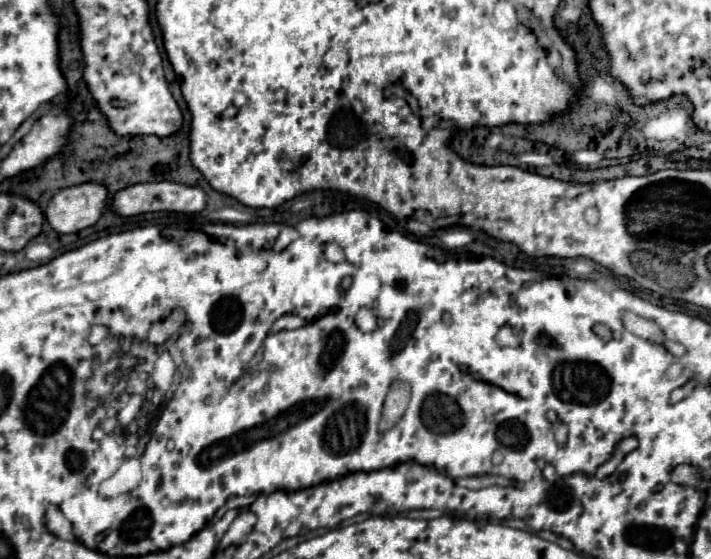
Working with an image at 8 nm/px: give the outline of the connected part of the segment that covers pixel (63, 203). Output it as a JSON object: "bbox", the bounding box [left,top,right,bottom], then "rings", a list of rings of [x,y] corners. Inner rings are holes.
{"bbox":[46,184,106,234],"rings":[[[80,184],[60,190],[46,208],[46,220],[58,234],[72,234],[98,222],[106,206],[106,188]]]}

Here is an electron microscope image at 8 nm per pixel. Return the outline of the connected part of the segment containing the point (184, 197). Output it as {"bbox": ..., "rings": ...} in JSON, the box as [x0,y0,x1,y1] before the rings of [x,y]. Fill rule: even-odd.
{"bbox":[112,182,206,218],"rings":[[[150,182],[134,184],[114,194],[112,210],[116,216],[128,218],[144,212],[180,212],[194,214],[206,206],[202,188],[192,188],[176,182]]]}

